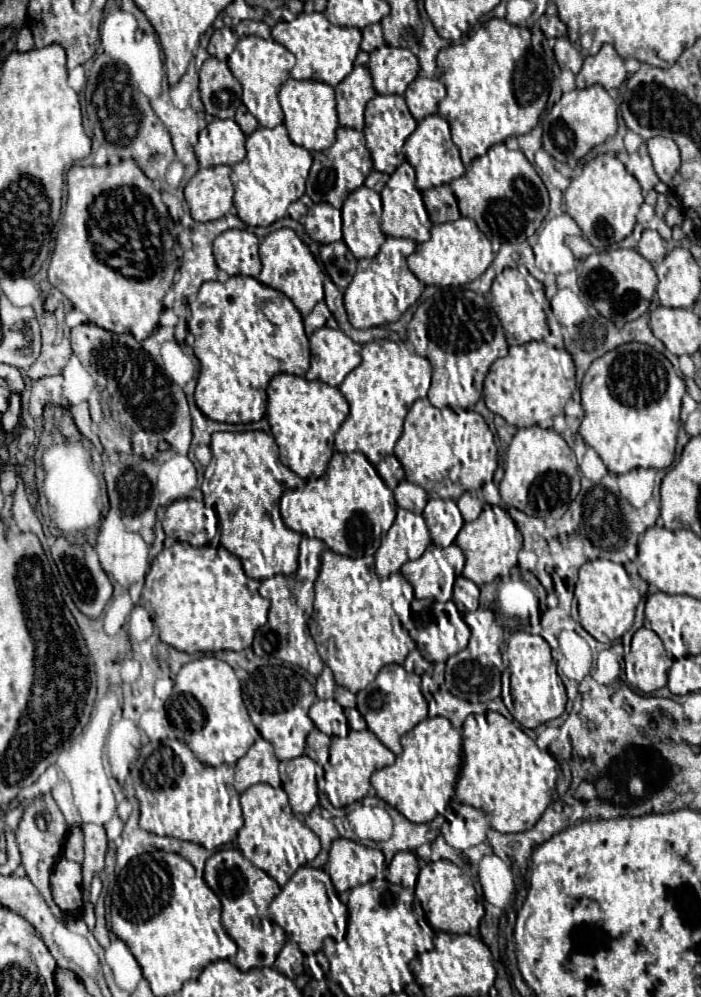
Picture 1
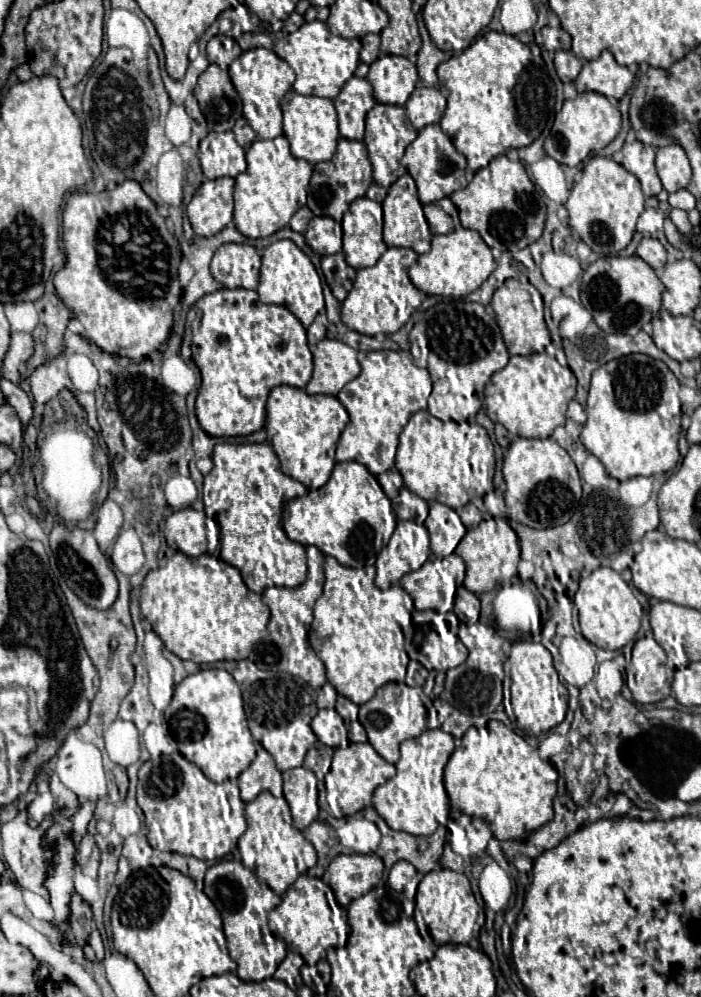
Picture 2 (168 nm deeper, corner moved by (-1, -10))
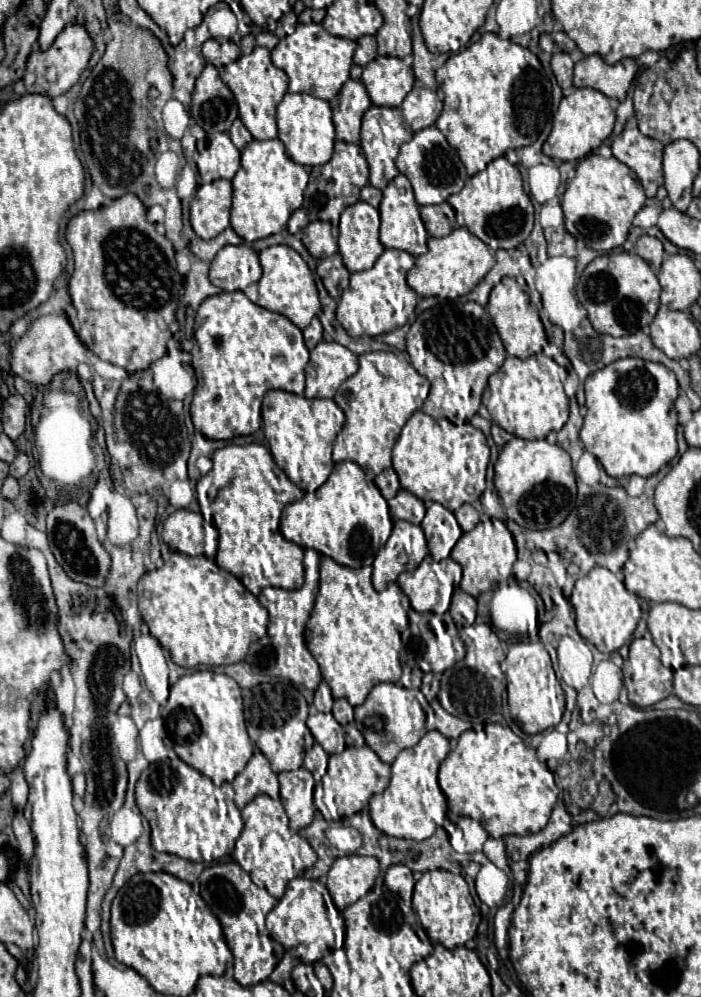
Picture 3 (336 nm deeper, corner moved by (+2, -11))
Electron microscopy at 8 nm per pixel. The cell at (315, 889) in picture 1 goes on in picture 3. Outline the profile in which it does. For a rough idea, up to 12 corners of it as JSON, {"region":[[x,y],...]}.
{"region":[[289,881],[267,931],[315,963],[344,945],[345,922],[325,885]]}

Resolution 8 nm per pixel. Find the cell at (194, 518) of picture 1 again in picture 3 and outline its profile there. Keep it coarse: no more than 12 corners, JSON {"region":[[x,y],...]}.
{"region":[[179,509],[165,519],[163,541],[185,555],[204,552],[203,515]]}

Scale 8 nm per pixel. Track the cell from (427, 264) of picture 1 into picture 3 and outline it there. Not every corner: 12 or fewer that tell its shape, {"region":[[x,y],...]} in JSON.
{"region":[[455,229],[429,237],[409,287],[457,299],[495,265],[489,247]]}

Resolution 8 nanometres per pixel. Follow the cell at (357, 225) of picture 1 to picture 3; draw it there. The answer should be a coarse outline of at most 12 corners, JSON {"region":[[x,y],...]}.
{"region":[[357,201],[341,213],[338,253],[351,273],[385,251],[379,211]]}

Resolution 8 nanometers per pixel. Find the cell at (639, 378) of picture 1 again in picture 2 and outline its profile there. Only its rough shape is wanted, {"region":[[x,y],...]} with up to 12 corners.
{"region":[[646,354],[592,374],[580,442],[620,482],[674,470],[680,384]]}

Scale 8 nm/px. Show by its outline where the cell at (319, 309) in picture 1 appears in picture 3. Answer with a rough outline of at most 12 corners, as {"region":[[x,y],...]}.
{"region":[[317,319],[303,331],[309,351],[321,341],[323,327]]}

